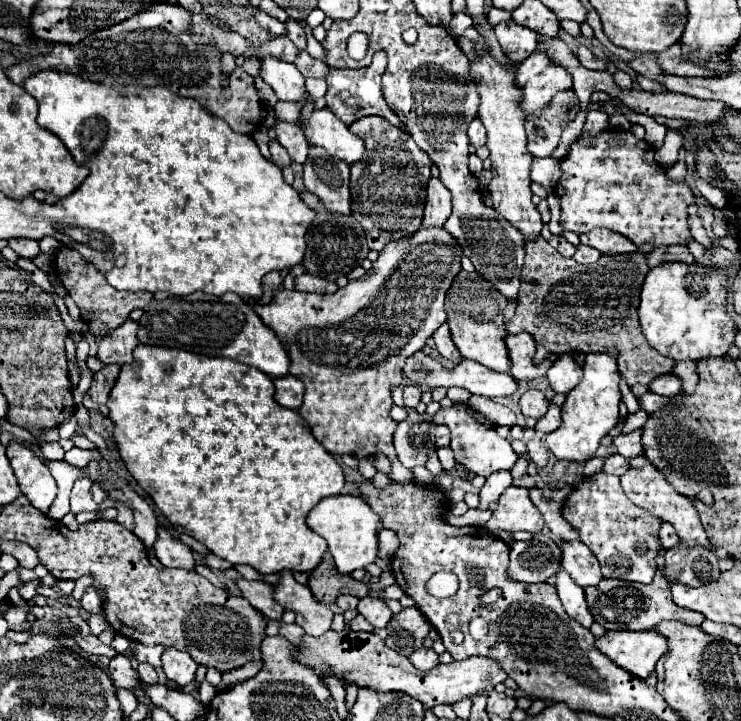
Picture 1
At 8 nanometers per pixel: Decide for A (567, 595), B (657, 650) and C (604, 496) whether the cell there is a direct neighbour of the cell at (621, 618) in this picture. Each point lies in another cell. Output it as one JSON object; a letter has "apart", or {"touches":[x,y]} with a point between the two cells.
{"A":{"touches":[587,605]},"B":{"touches":[630,630]},"C":{"touches":[630,580]}}

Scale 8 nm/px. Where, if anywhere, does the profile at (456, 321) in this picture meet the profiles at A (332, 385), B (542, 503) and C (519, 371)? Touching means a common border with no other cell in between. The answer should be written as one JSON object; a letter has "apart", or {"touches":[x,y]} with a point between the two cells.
{"A":{"touches":[446,292]},"B":"apart","C":{"touches":[507,351]}}

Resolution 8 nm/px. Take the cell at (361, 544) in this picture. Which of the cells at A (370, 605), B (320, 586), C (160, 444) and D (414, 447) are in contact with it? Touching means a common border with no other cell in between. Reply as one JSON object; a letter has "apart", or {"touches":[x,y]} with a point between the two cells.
{"A":"apart","B":{"touches":[335,565]},"C":{"touches":[313,530]},"D":"apart"}

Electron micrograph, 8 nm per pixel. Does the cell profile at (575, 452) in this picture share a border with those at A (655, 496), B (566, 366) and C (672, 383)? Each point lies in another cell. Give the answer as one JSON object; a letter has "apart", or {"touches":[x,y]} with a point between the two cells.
{"A":"apart","B":{"touches":[577,381]},"C":"apart"}

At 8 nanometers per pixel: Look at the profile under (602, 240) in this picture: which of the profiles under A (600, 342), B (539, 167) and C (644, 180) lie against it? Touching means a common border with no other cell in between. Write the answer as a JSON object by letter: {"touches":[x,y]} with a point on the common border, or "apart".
{"A":{"touches":[618,254]},"B":"apart","C":{"touches":[613,232]}}

